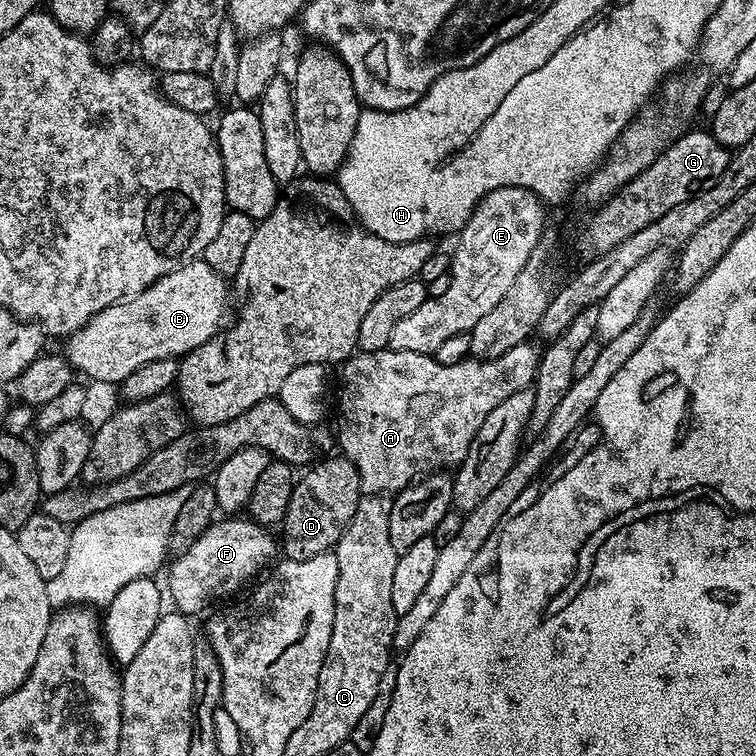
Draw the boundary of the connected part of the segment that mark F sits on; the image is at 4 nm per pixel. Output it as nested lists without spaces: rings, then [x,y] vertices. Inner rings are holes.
[[[240,518],[217,519],[191,546],[175,557],[176,561],[168,572],[168,588],[166,584],[166,596],[176,603],[173,604],[175,611],[193,614],[202,611],[207,604],[215,605],[225,598],[235,597],[239,593],[236,591],[251,576],[259,577],[269,567],[268,559],[278,548],[277,541],[275,544],[268,533],[271,531],[250,518],[236,519]]]

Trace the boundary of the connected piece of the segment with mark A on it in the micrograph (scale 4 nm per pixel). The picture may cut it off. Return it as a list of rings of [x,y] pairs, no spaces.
[[[525,342],[506,350],[493,360],[469,358],[456,364],[443,364],[427,352],[407,352],[383,348],[381,352],[362,352],[343,361],[344,385],[340,388],[339,451],[355,466],[360,475],[360,490],[364,494],[395,494],[409,484],[437,470],[452,470],[464,461],[474,434],[486,422],[486,414],[510,394],[533,387],[540,352]]]

